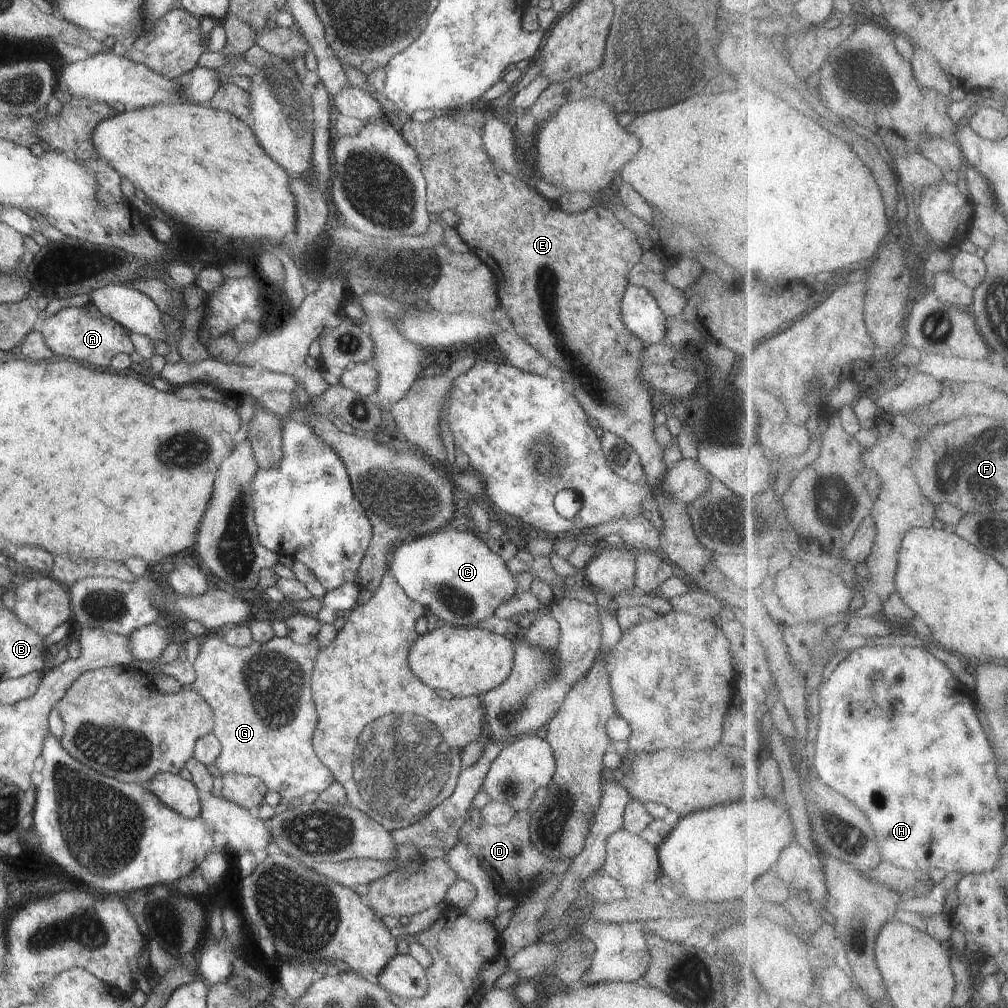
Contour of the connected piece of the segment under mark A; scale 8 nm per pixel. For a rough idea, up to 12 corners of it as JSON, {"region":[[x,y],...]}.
{"region":[[90,302],[42,316],[55,355],[109,370],[134,352],[129,330]]}

